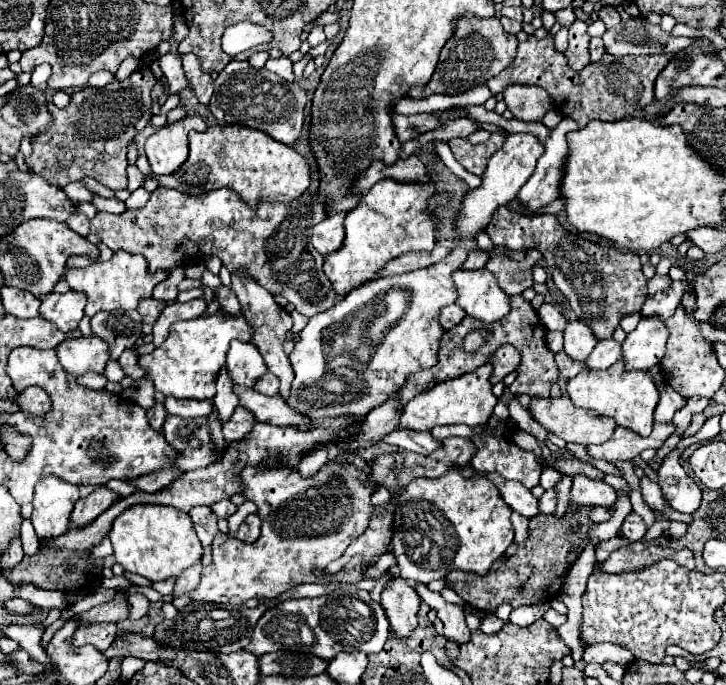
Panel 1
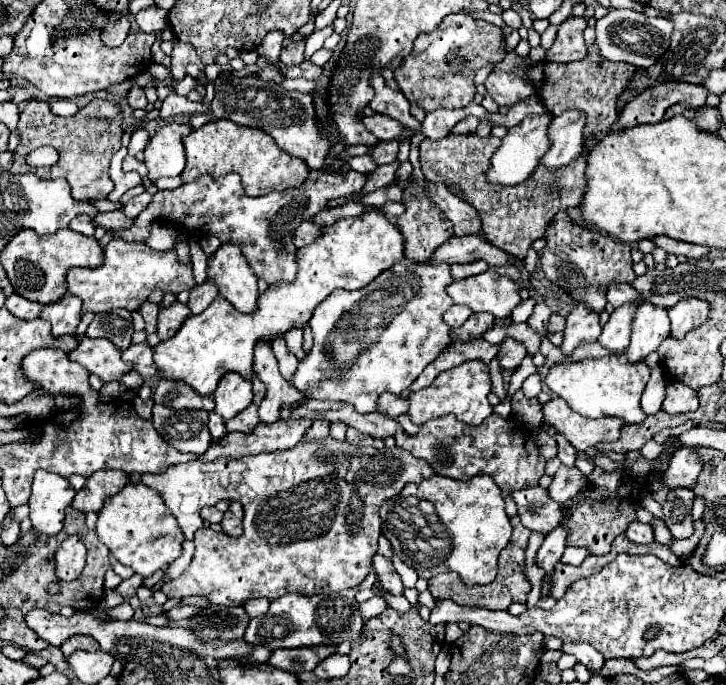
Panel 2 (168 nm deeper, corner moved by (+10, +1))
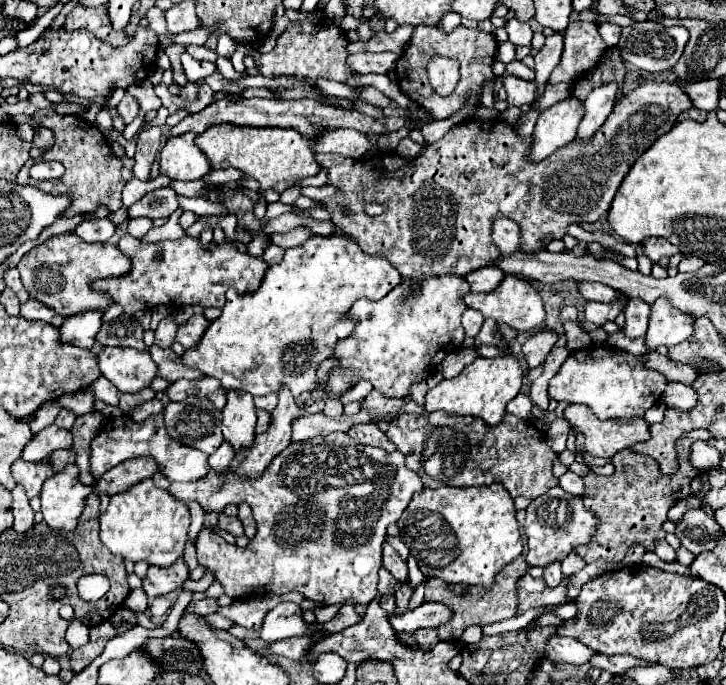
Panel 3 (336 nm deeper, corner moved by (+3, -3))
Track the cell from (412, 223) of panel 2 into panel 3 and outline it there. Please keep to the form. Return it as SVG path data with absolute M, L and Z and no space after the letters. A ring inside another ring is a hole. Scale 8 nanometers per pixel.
M644 83L622 97L614 107L606 123L596 131L590 141L572 141L560 151L554 151L542 163L528 163L528 141L530 137L518 137L512 127L502 121L478 121L470 119L452 127L440 141L422 149L422 153L410 163L410 159L394 157L392 153L374 153L364 161L354 161L342 155L316 155L316 161L328 169L328 183L340 189L338 195L324 201L332 221L342 227L348 237L358 239L362 249L370 255L382 255L394 267L398 267L402 277L420 279L444 273L454 273L464 277L488 265L492 259L500 257L498 247L490 239L490 227L494 219L508 217L520 225L524 253L536 253L544 249L544 237L562 239L568 225L572 223L594 223L608 213L608 207L632 163L638 159L652 141L668 133L676 123L676 117L690 109L692 101L684 89L676 83ZM376 201L388 205L388 211L370 217L364 215L364 205Z

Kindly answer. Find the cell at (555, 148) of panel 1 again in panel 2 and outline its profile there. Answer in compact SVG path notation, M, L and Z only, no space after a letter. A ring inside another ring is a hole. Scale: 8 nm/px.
M569 109L555 117L549 127L549 137L553 143L539 163L549 169L559 169L577 159L583 153L583 125L585 113L577 109Z

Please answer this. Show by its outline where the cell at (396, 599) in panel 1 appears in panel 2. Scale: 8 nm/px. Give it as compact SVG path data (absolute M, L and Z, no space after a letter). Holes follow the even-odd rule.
M377 553L375 559L373 559L373 569L375 569L375 573L377 573L377 577L379 577L379 581L381 581L381 585L385 589L389 589L393 595L401 595L403 593L401 577L397 575L391 559L387 559L387 557Z

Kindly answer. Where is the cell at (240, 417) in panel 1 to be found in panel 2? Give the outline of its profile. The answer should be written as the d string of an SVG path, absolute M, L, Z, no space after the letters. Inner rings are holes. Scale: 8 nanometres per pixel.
M249 405L245 411L241 411L241 415L229 419L225 425L229 431L241 431L241 433L249 433L253 431L253 427L257 427L259 423L259 415L257 415L257 405Z

